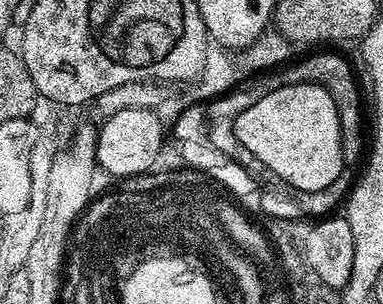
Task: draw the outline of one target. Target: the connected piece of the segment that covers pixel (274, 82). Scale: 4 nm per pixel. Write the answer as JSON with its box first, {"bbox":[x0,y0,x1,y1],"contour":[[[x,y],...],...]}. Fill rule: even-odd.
{"bbox":[212,52,367,161],"contour":[[[309,52],[302,62],[294,61],[292,64],[282,65],[280,68],[271,69],[254,77],[244,88],[233,88],[228,93],[214,97],[212,101],[221,114],[233,114],[233,112],[247,112],[251,104],[259,104],[267,92],[275,92],[284,86],[290,86],[296,82],[314,82],[327,92],[331,92],[331,100],[335,100],[337,111],[339,112],[339,128],[341,129],[341,147],[343,148],[343,160],[355,158],[362,161],[363,151],[367,146],[367,130],[361,123],[361,90],[357,87],[357,78],[353,75],[353,70],[349,67],[349,62],[341,54],[317,54],[321,52]],[[294,65],[294,66],[293,66]],[[365,146],[365,147],[364,147]],[[363,149],[363,150],[362,150]]]}

